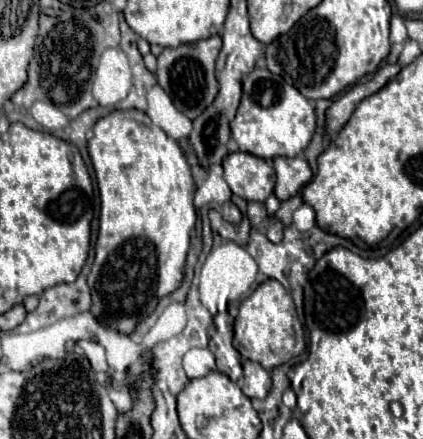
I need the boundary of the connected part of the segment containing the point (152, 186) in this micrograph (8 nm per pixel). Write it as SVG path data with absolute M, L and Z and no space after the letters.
M129 110L111 112L93 126L93 138L89 140L89 156L95 168L101 212L99 212L99 236L95 244L95 262L87 276L91 290L91 314L99 324L107 324L121 334L133 334L137 324L143 322L157 306L159 298L175 292L185 278L185 260L189 252L191 230L197 222L197 210L193 206L195 182L191 168L185 160L185 152L169 134L155 126L145 112Z

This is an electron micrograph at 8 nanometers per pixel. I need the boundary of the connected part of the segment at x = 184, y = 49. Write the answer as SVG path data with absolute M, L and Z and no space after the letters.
M213 36L207 40L199 40L195 44L185 44L179 48L165 48L157 58L157 82L171 96L175 108L179 108L185 116L195 120L217 96L219 84L215 78L215 60L221 50L221 38Z

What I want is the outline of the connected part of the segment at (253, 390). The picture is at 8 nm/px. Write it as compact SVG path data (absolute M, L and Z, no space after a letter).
M243 360L243 378L239 386L249 398L265 398L269 392L269 372L257 362Z

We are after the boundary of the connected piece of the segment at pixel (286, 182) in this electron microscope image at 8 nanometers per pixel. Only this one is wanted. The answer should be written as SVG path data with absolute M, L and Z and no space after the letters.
M277 156L273 160L275 168L275 196L279 200L287 200L295 196L309 180L311 180L311 168L307 160L303 158L287 158L287 156Z

